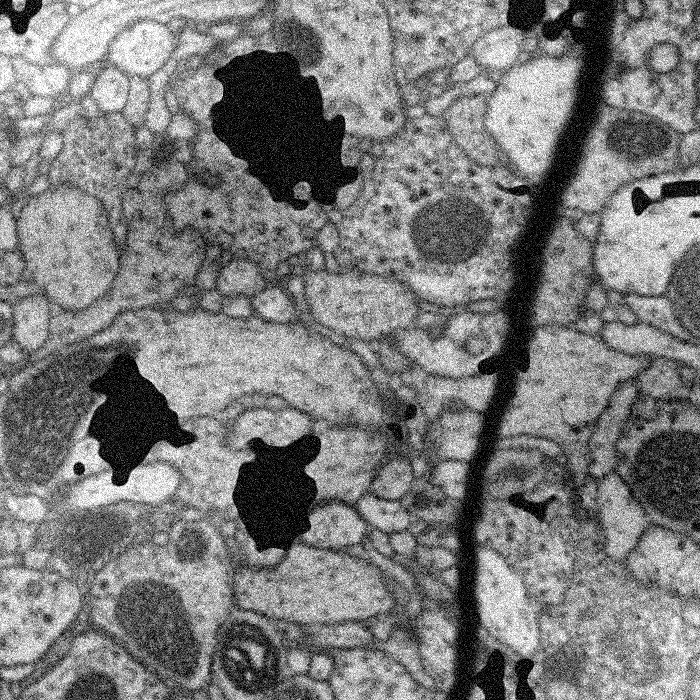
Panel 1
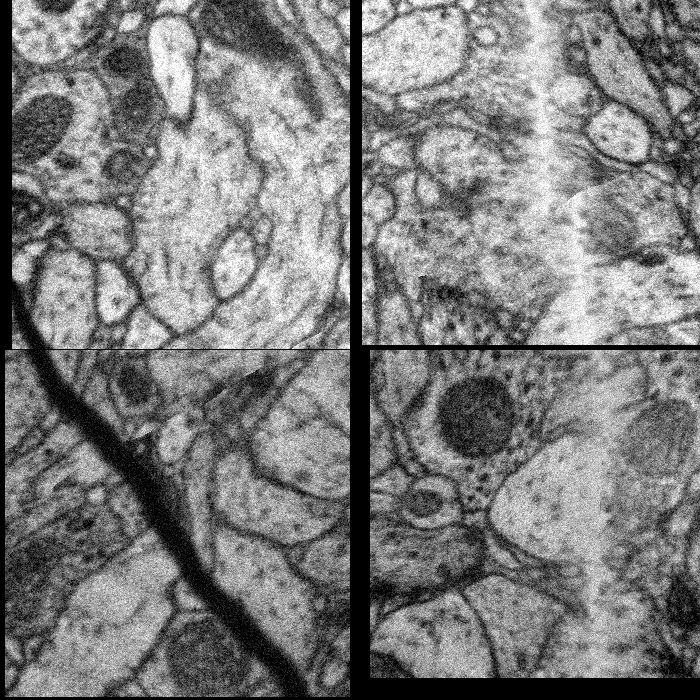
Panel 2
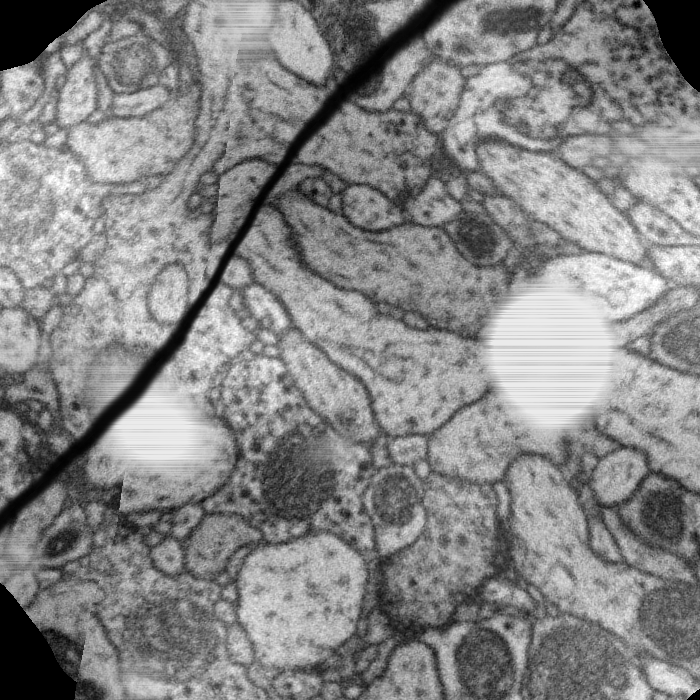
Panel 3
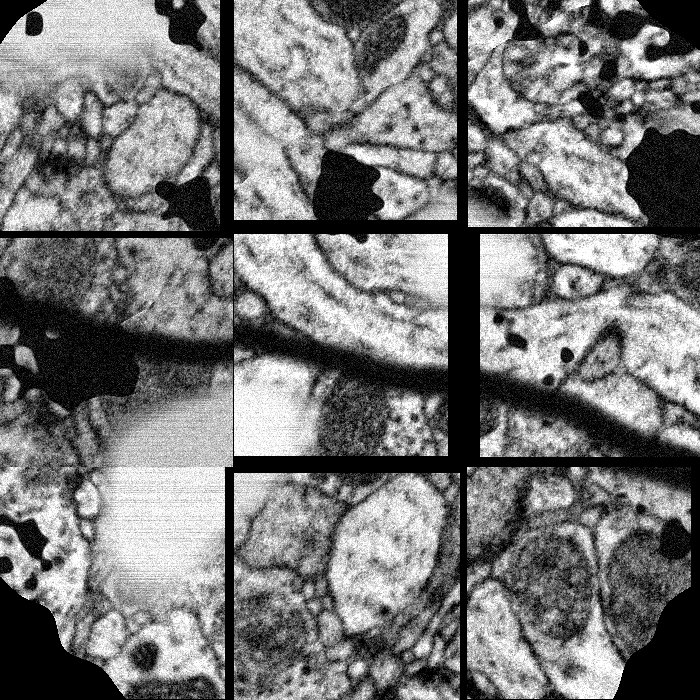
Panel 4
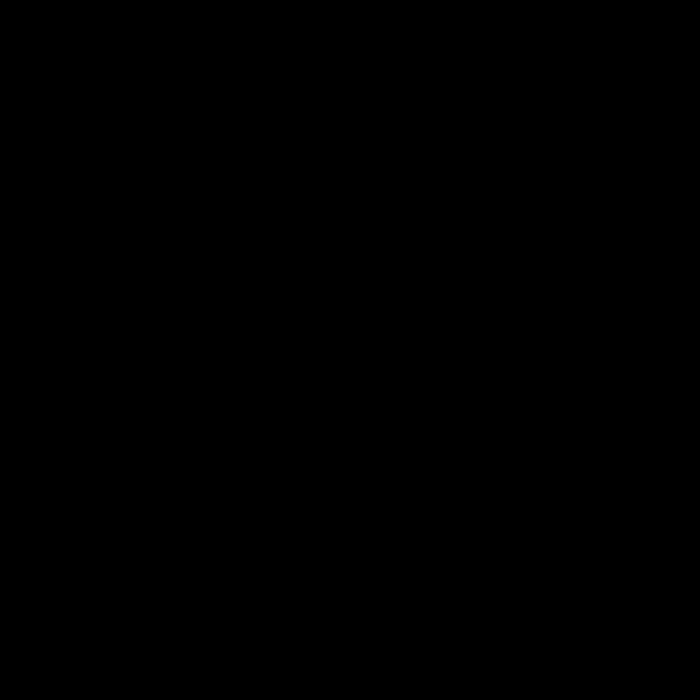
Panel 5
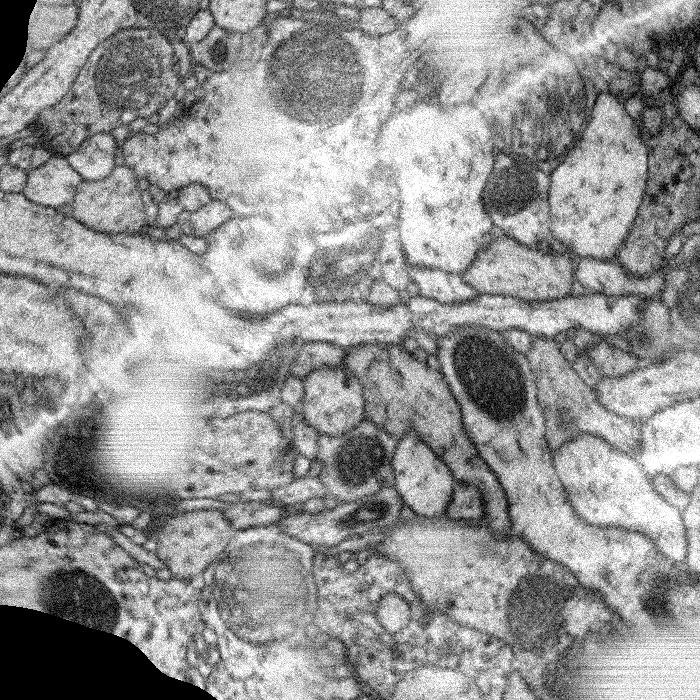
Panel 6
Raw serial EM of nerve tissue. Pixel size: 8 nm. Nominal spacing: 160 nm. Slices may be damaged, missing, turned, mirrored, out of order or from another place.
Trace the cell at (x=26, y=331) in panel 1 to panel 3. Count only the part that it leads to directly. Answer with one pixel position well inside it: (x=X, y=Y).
(x=140, y=103)

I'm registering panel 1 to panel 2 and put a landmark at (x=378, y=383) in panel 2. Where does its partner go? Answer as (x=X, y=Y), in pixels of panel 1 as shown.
(x=418, y=317)

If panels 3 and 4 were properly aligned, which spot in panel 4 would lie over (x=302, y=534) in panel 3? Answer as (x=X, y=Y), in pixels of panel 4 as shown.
(x=374, y=485)

